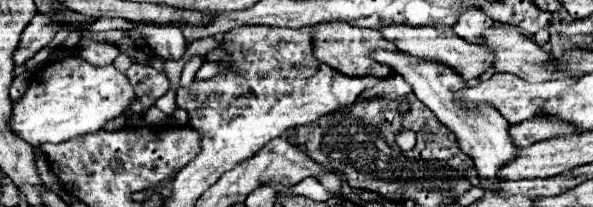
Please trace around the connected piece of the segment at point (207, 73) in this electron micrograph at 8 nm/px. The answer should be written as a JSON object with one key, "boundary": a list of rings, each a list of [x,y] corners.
{"boundary":[[[204,62],[202,68],[198,70],[198,76],[196,76],[196,78],[206,80],[206,78],[212,78],[212,76],[216,76],[216,74],[222,74],[222,72],[228,70],[228,68],[230,68],[230,66],[228,66],[226,62]]]}

